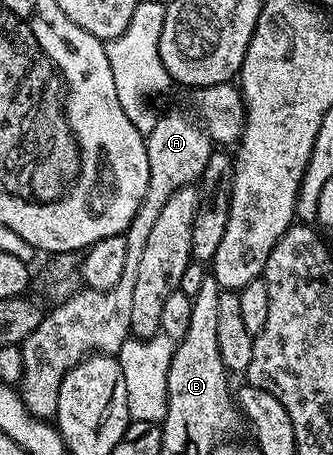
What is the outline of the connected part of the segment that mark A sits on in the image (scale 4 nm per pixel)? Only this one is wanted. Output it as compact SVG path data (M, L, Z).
M172 112L169 116L161 115L157 119L154 130L150 130L146 138L150 182L138 206L138 214L134 214L126 233L128 238L126 270L122 270L122 278L118 278L118 286L105 292L82 287L73 297L66 298L61 304L55 305L51 309L53 312L45 311L42 322L24 339L20 348L24 373L18 391L25 406L35 416L55 417L62 378L66 378L66 374L74 365L82 363L87 356L93 354L119 353L120 348L130 339L132 330L130 306L134 299L134 277L138 274L138 261L142 259L142 250L148 241L150 229L154 227L158 214L162 214L162 206L170 202L172 194L195 185L203 177L214 151L214 141L203 127L191 115L189 116L183 116L180 112Z

